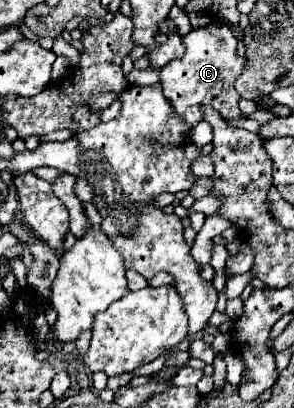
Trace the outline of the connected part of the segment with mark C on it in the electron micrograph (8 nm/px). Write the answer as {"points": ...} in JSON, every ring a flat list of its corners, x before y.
{"points":[[210,23,206,27,192,29,186,37,182,37,182,43,186,45,184,57,170,61,160,71,164,95,174,111,190,127,196,127,200,121,204,121,204,113,200,107,212,107,224,119,244,119,246,115,238,107,240,95,234,89,234,81,246,69,246,57,240,57,236,53,238,41,232,35,232,29,222,23]]}

